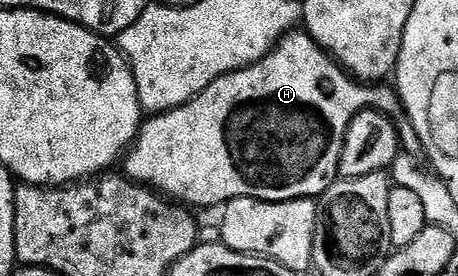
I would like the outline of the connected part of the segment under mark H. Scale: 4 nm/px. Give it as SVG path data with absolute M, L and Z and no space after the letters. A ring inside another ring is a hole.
M292 30L276 44L275 49L265 58L261 58L248 68L239 68L236 72L225 74L217 78L200 96L193 97L188 104L181 105L168 112L161 112L144 119L139 125L139 132L135 135L134 143L125 153L127 169L125 175L128 180L134 180L136 184L145 184L148 188L154 188L156 192L178 202L184 206L199 208L211 208L214 204L226 205L229 200L237 198L253 198L254 200L268 200L269 202L285 202L286 200L309 200L323 195L323 191L339 176L339 158L343 149L345 134L349 128L349 122L358 112L364 110L382 110L392 118L404 115L403 105L399 102L396 89L388 86L372 86L367 82L360 82L354 76L343 71L335 58L317 47L315 39L308 36L306 31Z

